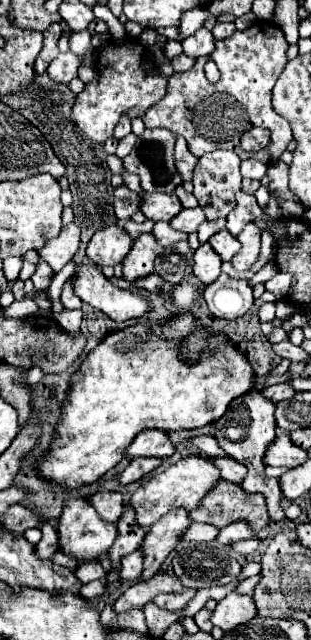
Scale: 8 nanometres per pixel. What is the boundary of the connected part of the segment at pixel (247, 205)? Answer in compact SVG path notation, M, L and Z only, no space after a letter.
M238 191L236 201L238 201L238 203L236 203L234 211L226 217L226 219L228 219L226 229L230 229L232 235L238 235L238 233L244 229L246 223L250 223L250 221L254 221L254 219L258 219L258 217L264 215L264 211L262 211L260 205L256 203L256 197L254 197L254 195L248 195L248 193Z

